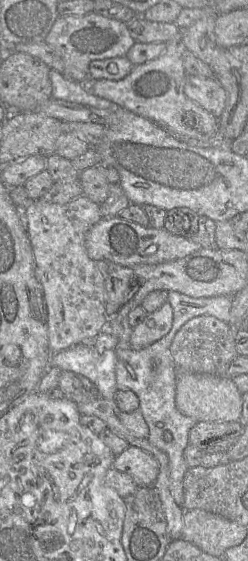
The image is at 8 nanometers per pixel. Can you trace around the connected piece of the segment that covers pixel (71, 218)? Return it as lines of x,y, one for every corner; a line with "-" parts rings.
81,195
66,204
31,201
21,210
35,260
35,274
41,283
48,308
48,339
52,353
66,350
80,343
91,343
107,328
108,316
105,311
106,292
104,279
85,247
85,236
90,228
103,216
100,204

